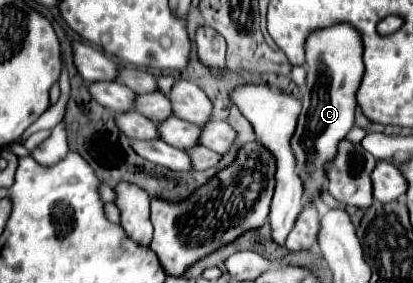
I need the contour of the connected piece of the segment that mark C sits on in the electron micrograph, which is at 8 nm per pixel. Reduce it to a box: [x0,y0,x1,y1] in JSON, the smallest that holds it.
[291,23,365,199]

